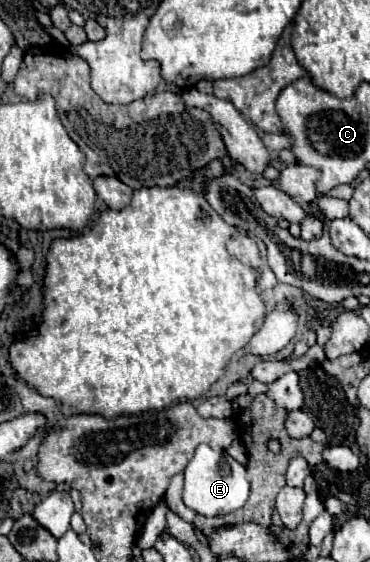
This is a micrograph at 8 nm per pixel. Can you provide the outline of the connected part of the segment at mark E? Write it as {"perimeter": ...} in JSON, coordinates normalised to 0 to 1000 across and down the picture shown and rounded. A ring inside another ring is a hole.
{"perimeter":[[[541,790],[530,808],[497,833],[497,897],[530,915],[578,922],[649,907],[676,879],[676,858],[665,854],[665,833],[643,826],[616,804],[584,804],[562,790]]]}

